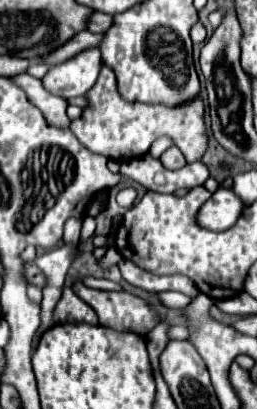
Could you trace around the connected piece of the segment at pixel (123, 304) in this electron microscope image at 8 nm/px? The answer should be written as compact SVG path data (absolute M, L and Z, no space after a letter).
M75 282L73 292L97 312L99 324L109 326L113 330L147 336L157 324L155 312L147 306L145 300L133 294L115 290L95 290L87 288L83 282Z

